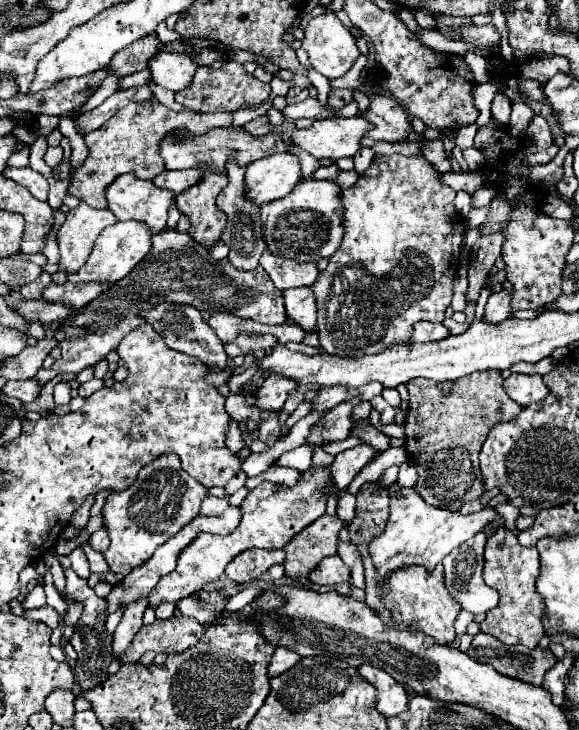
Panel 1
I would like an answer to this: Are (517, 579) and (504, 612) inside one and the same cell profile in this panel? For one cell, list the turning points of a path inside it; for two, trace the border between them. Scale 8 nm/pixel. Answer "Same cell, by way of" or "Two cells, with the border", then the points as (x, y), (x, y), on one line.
Same cell, by way of (513, 611)

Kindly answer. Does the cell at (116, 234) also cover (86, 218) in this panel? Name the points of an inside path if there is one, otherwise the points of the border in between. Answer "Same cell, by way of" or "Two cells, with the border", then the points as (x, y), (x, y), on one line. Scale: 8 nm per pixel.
Two cells, with the border (69, 275), (79, 272), (79, 269), (88, 261), (100, 232), (106, 226), (115, 224), (117, 221)

